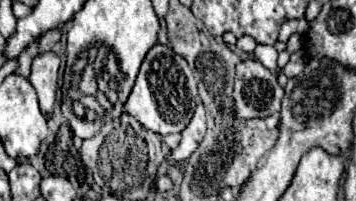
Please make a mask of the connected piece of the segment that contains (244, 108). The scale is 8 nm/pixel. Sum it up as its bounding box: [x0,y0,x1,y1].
[234,58,284,120]

